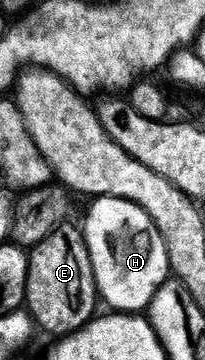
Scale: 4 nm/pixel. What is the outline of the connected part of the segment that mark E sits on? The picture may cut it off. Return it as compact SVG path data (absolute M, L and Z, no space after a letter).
M81 227L57 228L33 249L30 258L30 285L26 295L29 315L35 325L57 338L79 332L95 319L99 311L100 293L92 266L92 254L86 245L86 233Z

